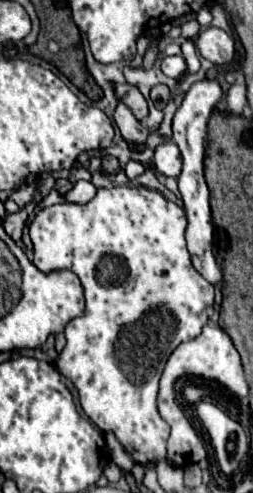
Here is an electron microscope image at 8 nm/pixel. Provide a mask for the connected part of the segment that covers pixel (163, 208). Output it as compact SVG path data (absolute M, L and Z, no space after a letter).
M113 186L113 188L101 188L97 190L95 198L89 200L87 204L55 204L51 208L43 208L31 228L29 228L29 236L33 240L33 252L35 252L35 258L33 258L33 264L43 270L43 272L51 272L51 270L59 270L59 268L67 268L71 272L75 272L85 288L85 312L81 318L75 318L71 320L67 326L65 326L65 338L67 338L67 344L63 348L63 352L59 354L59 360L57 360L57 368L59 372L69 378L77 392L79 392L79 402L81 402L81 408L83 412L89 416L89 420L101 428L103 432L113 432L117 436L117 440L125 446L125 452L133 458L135 464L157 464L159 460L165 460L167 456L167 438L169 438L169 424L159 416L159 410L157 410L157 386L159 386L159 378L161 378L161 372L165 368L165 362L167 358L171 356L171 352L181 344L181 342L187 342L187 340L193 340L195 336L199 336L201 328L207 324L209 320L208 314L212 305L214 304L215 286L211 282L207 282L195 268L193 268L193 262L191 262L191 256L189 256L189 250L187 250L187 244L185 244L185 226L187 226L187 220L185 220L185 212L183 208L179 208L175 202L169 202L167 198L163 198L159 192L155 190L147 190L147 188L131 188L131 186Z

